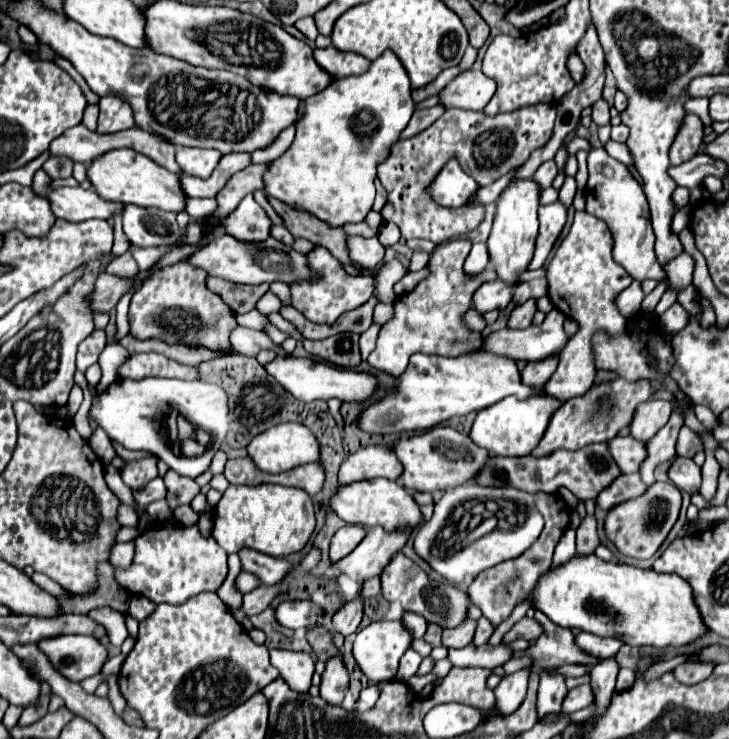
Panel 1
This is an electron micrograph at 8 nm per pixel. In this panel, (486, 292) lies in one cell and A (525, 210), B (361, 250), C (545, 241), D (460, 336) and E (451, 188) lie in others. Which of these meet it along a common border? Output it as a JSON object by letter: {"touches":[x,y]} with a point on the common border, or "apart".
{"A":{"touches":[506,282]},"B":"apart","C":"apart","D":{"touches":[478,287]},"E":"apart"}

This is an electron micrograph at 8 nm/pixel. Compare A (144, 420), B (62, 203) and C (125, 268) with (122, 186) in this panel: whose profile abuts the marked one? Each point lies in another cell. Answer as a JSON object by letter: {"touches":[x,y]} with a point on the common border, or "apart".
{"A":"apart","B":{"touches":[107,199]},"C":"apart"}

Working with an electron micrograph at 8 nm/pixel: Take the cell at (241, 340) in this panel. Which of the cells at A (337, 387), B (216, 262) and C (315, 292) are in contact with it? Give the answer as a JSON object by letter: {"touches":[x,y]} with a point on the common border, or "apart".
{"A":{"touches":[282,356]},"B":"apart","C":"apart"}

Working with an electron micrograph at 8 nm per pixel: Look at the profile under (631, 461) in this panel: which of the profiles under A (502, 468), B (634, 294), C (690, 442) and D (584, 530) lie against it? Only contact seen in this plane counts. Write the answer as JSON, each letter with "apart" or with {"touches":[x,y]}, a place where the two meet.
{"A":{"touches":[613,458]},"B":"apart","C":"apart","D":"apart"}

